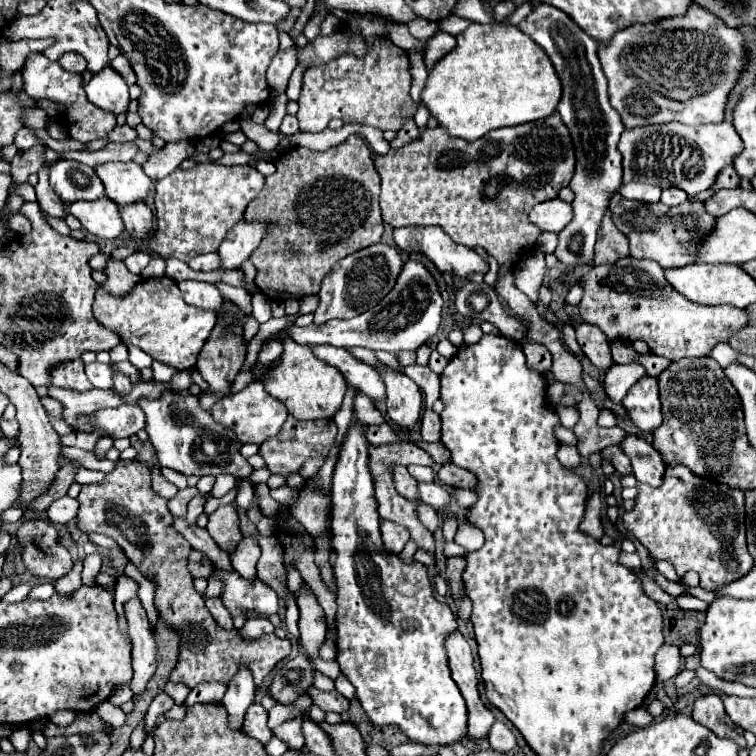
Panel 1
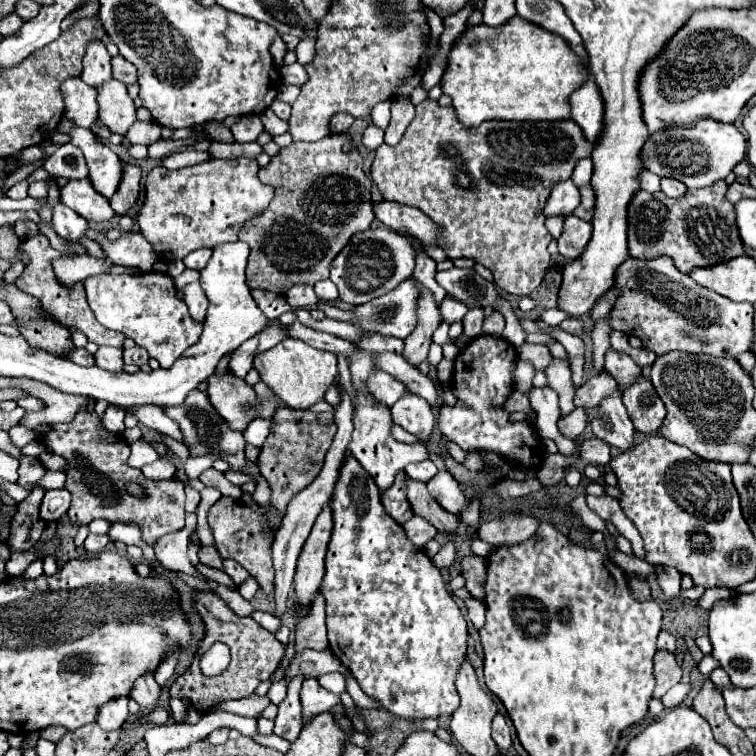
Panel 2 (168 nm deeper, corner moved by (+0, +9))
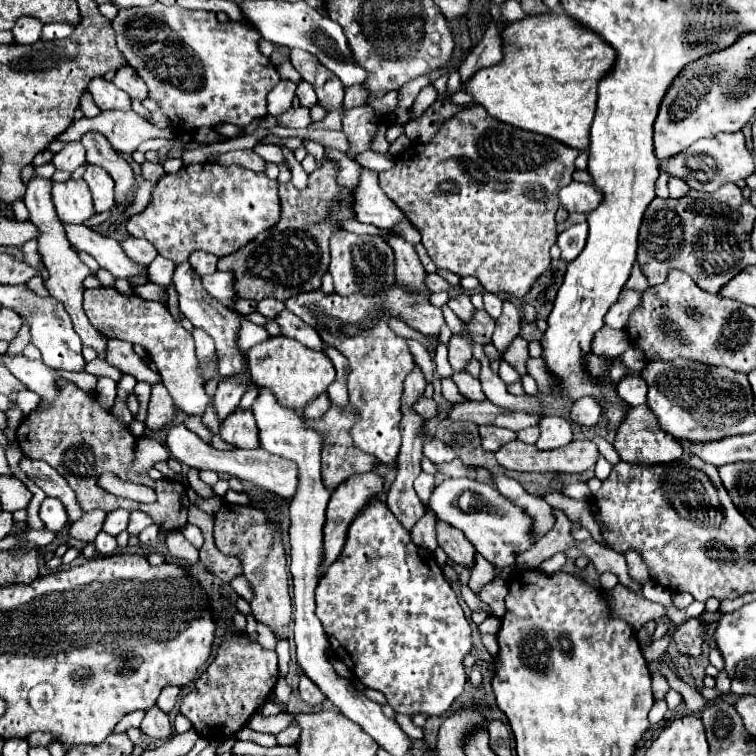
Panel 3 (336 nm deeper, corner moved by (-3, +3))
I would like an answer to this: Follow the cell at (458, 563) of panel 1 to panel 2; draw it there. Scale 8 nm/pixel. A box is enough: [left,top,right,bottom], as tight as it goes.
[460,555,486,599]

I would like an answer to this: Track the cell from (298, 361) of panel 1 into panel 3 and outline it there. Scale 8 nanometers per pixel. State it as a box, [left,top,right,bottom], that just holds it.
[245,335,335,409]

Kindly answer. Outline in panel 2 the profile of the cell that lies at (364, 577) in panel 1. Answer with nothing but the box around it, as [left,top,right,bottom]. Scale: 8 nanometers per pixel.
[320,455,468,721]

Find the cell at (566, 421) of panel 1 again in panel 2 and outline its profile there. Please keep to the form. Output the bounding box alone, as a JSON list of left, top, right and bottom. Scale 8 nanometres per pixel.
[574,373,620,409]

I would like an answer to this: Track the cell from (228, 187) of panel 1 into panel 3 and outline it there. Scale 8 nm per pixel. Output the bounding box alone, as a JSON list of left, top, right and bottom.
[125,165,279,263]

